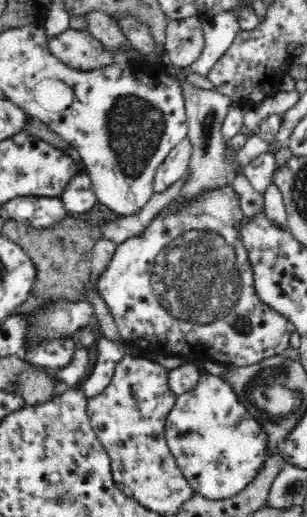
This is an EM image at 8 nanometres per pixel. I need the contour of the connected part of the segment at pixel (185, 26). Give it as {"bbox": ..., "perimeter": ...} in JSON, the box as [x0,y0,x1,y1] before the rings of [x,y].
{"bbox":[163,18,204,70],"perimeter":[[[200,18],[170,20],[163,46],[174,67],[182,70],[190,67],[200,57],[204,47]]]}

